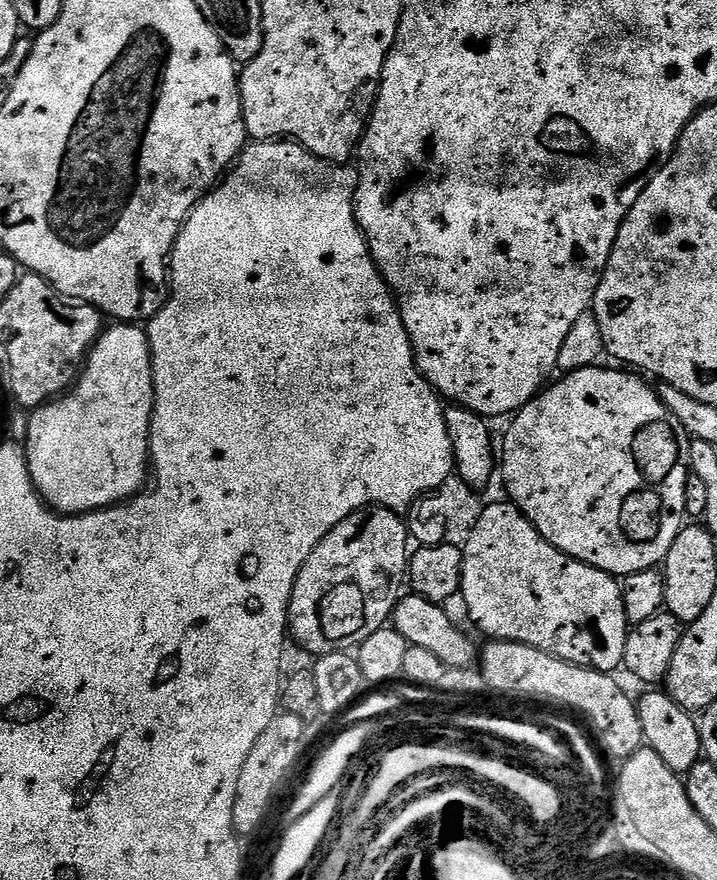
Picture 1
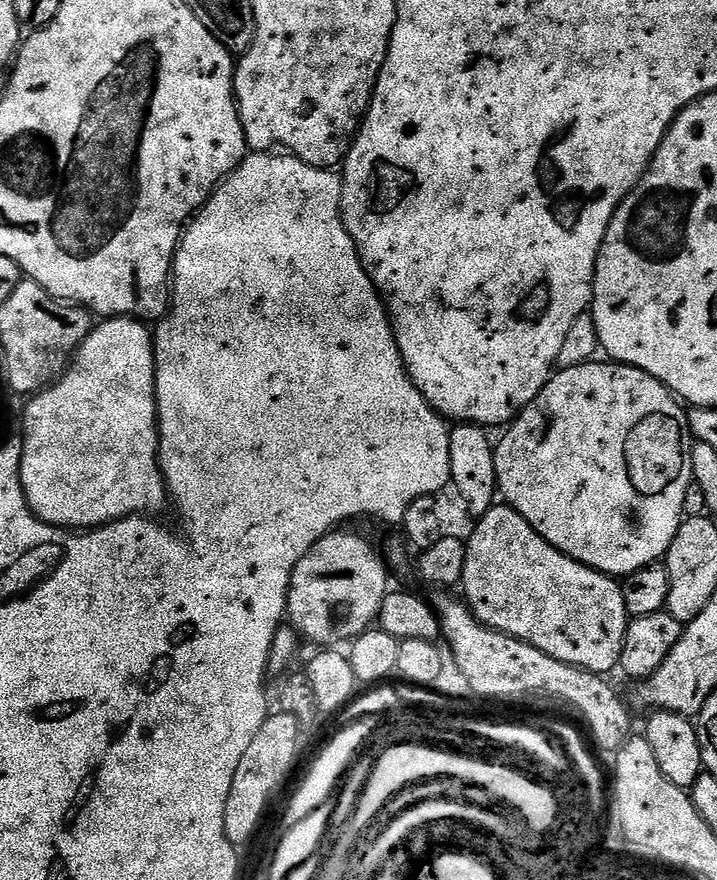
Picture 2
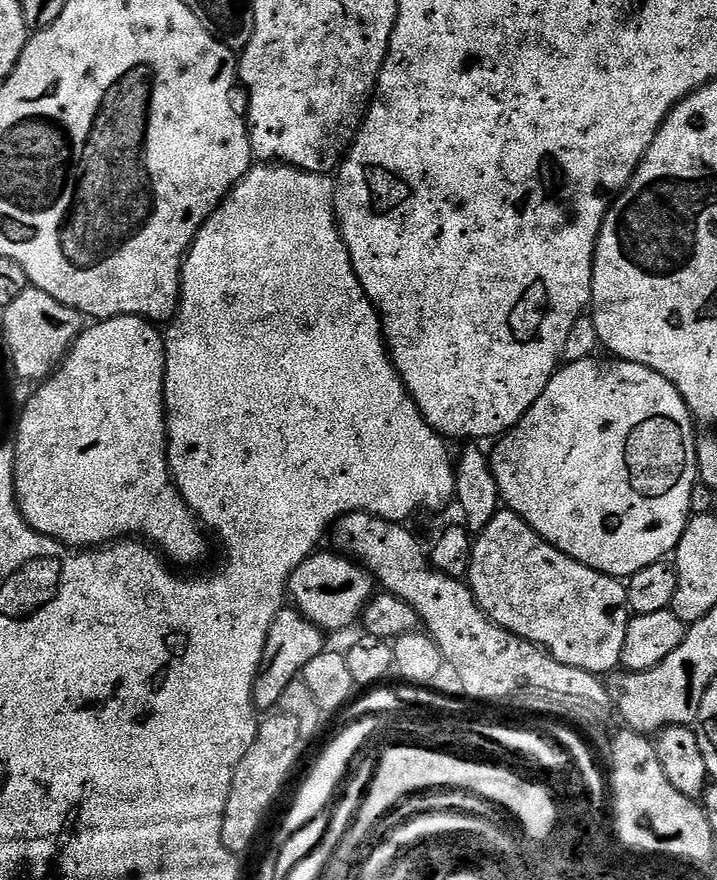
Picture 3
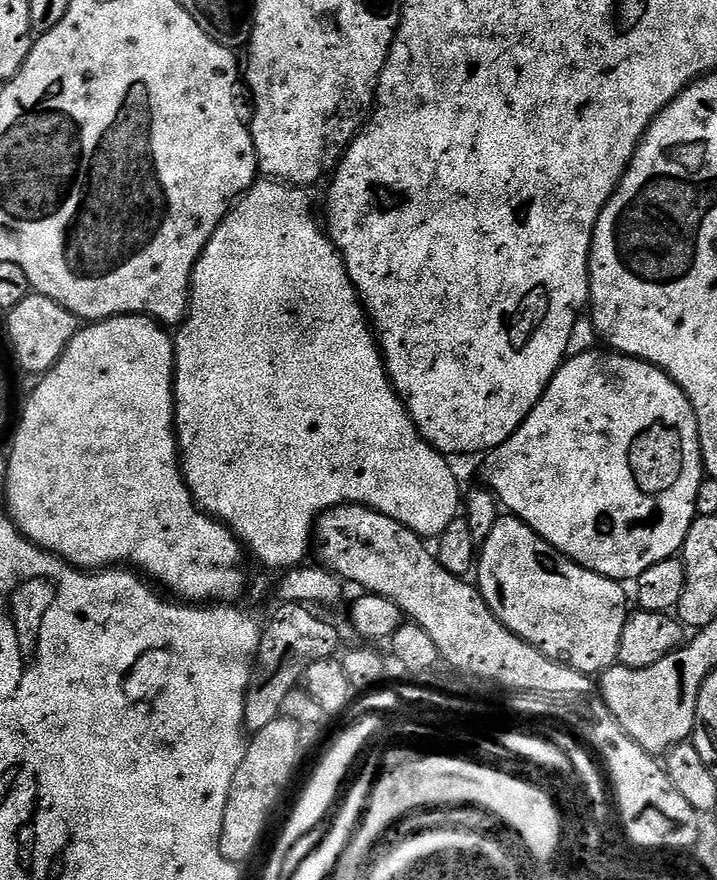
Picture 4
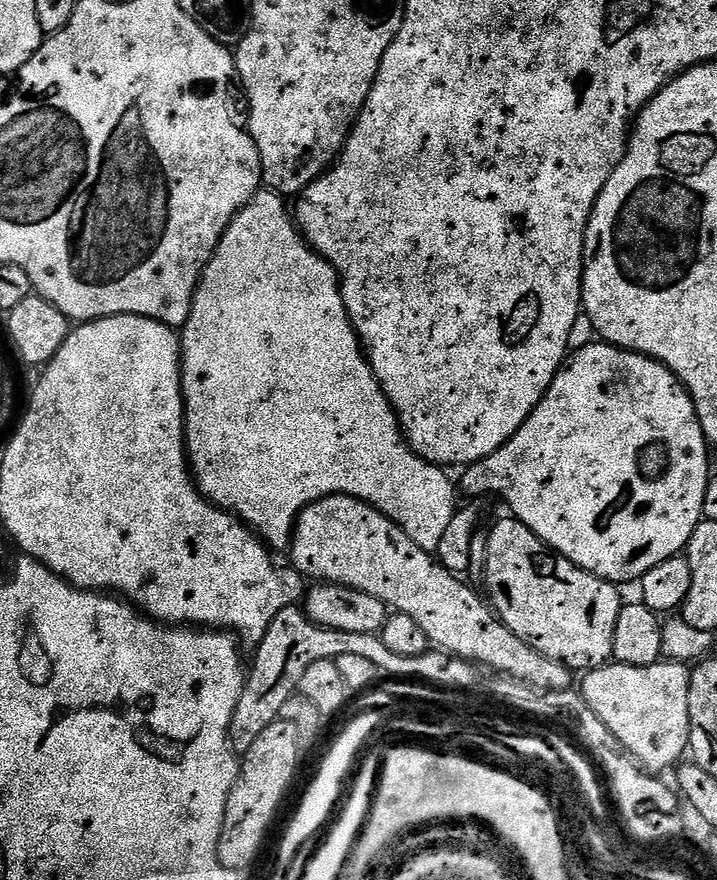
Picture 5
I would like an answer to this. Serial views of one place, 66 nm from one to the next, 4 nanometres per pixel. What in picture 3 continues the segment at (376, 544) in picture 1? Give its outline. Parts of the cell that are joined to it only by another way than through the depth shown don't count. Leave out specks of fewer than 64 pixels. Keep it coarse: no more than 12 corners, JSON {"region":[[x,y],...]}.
{"region":[[317,551],[294,570],[291,599],[325,633],[361,619],[374,580]]}

